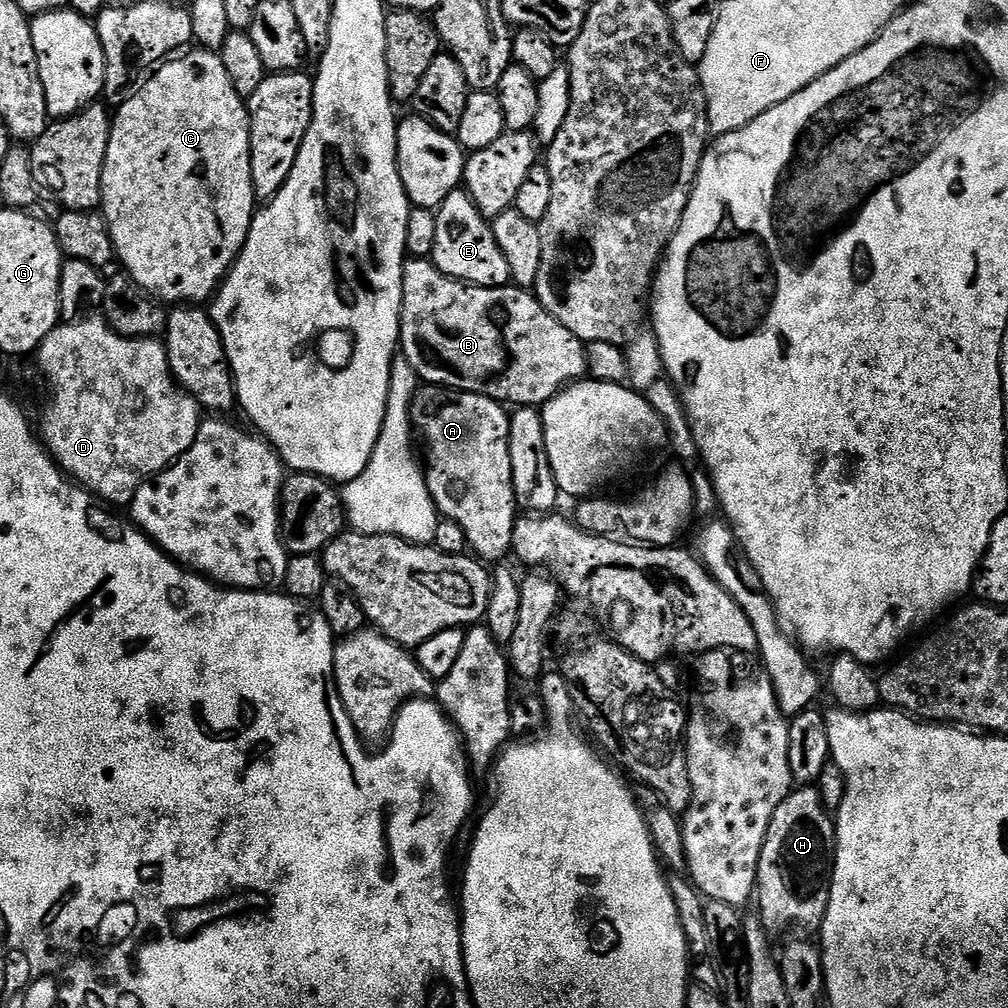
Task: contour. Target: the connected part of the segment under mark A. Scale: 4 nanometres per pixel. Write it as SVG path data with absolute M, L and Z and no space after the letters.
M424 386L412 397L412 422L419 439L424 439L428 455L424 480L437 513L462 528L467 547L481 561L509 555L518 519L508 441L509 409L480 392L448 390L442 394L439 387Z

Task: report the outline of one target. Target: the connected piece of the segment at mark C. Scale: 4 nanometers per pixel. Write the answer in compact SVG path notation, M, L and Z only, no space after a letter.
M201 46L195 50L197 52L188 50L175 58L163 61L129 95L128 101L115 109L112 116L110 142L106 146L106 162L102 170L102 198L100 199L102 215L108 224L112 241L116 247L117 261L122 268L124 264L123 271L132 277L139 288L143 288L148 295L172 306L200 306L213 299L214 293L219 289L229 268L235 262L236 255L246 242L248 231L252 225L252 217L258 208L250 170L250 126L252 121L248 114L245 97L240 96L238 90L234 90L234 82L230 82L230 74L226 74L226 66L222 66L219 51L208 51L207 48Z

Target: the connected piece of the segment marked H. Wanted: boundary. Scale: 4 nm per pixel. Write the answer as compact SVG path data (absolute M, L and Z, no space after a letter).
M800 786L788 793L788 796L774 810L770 826L766 830L766 842L756 871L755 895L760 896L758 919L769 933L784 932L787 928L819 929L824 923L824 915L830 902L832 868L836 864L836 822L825 808L820 797L819 787Z

